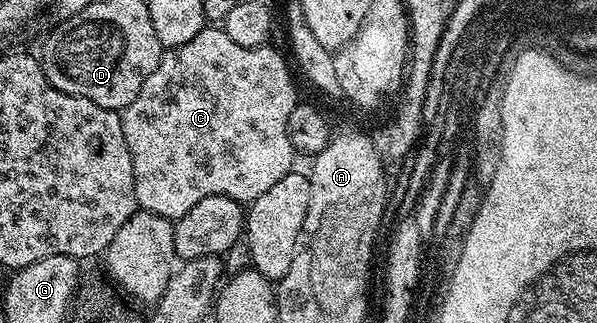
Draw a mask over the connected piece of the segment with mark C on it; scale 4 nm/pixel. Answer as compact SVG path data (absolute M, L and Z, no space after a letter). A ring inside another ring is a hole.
M207 27L194 39L188 39L188 43L163 52L156 71L152 71L152 75L144 79L144 87L140 87L136 99L132 99L132 103L128 103L128 107L120 113L124 127L124 143L128 143L128 155L132 155L132 175L136 183L139 210L177 219L188 215L188 211L192 211L192 207L196 207L200 199L212 195L228 197L235 203L249 203L264 195L268 187L273 187L277 181L284 179L284 175L292 172L295 168L296 154L292 147L292 139L288 139L288 115L292 115L292 111L300 103L300 97L294 90L294 77L290 74L285 59L270 48L269 44L260 47L240 47L240 43L232 43L232 39L228 39L225 28Z

